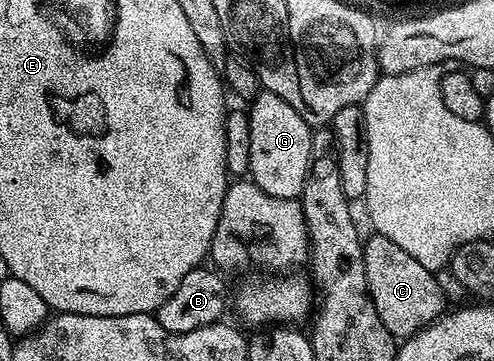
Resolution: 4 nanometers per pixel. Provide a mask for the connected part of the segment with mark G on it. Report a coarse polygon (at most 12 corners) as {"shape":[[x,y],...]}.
{"shape":[[282,96],[251,99],[247,173],[299,199],[312,131]]}

